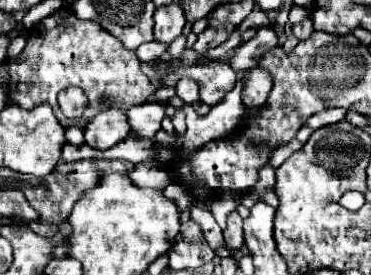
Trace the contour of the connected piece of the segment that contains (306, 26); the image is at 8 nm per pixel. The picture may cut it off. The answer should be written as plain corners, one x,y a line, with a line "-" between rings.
307,17
307,19
303,19
301,23
295,23
293,25
293,35
297,37
297,39
309,39
309,35
313,33
313,21

